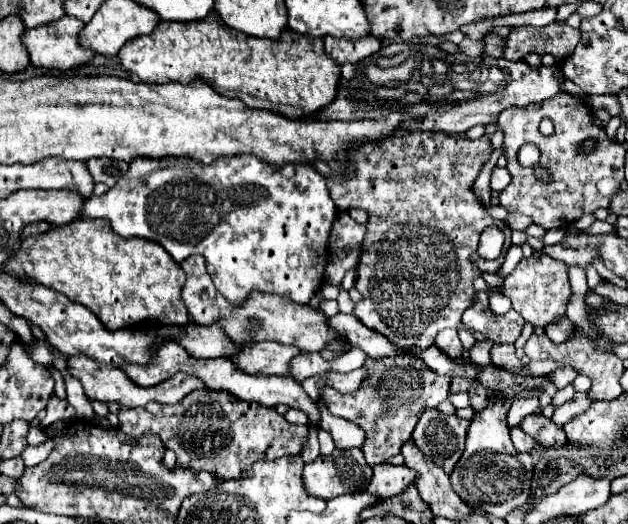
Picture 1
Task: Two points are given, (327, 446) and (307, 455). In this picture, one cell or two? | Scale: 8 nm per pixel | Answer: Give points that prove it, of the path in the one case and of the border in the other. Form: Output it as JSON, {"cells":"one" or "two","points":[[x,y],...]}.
{"cells":"two","points":[[319,429],[318,439],[320,442],[321,454]]}

